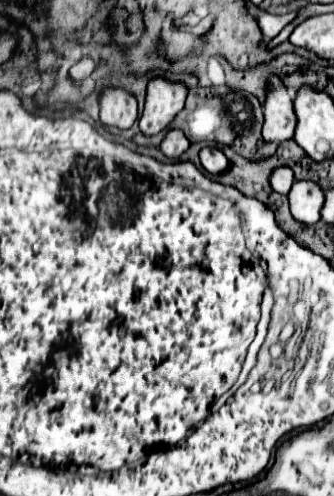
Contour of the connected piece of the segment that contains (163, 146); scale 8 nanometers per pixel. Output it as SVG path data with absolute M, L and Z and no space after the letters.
M166 130L164 140L160 142L160 150L172 160L178 160L188 146L190 146L190 142L182 130Z

